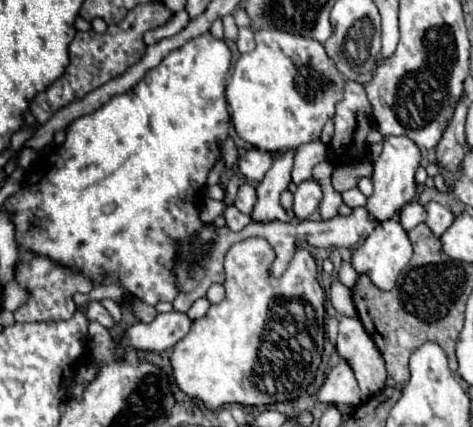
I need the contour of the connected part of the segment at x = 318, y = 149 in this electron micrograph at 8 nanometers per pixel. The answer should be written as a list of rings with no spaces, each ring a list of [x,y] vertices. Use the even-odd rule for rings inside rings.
[[[321,141],[305,143],[297,149],[297,161],[295,161],[295,167],[293,167],[293,183],[295,185],[313,177],[313,167],[321,159],[325,159],[325,149],[327,149],[327,145],[323,145]]]

